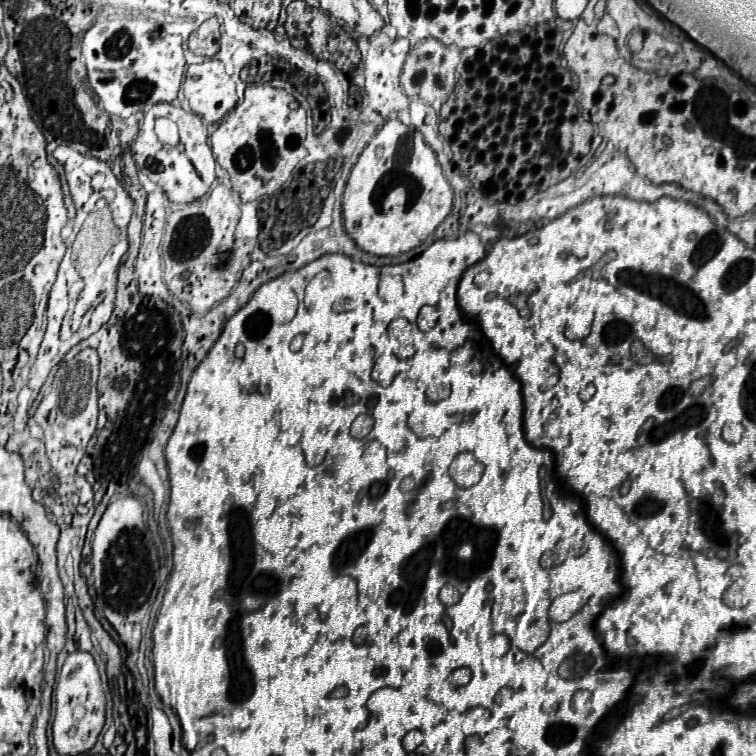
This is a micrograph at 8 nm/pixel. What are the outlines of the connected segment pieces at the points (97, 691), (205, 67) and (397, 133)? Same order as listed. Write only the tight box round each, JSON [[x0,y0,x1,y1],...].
[[52,652,106,754],[182,58,238,126],[344,120,454,256]]

